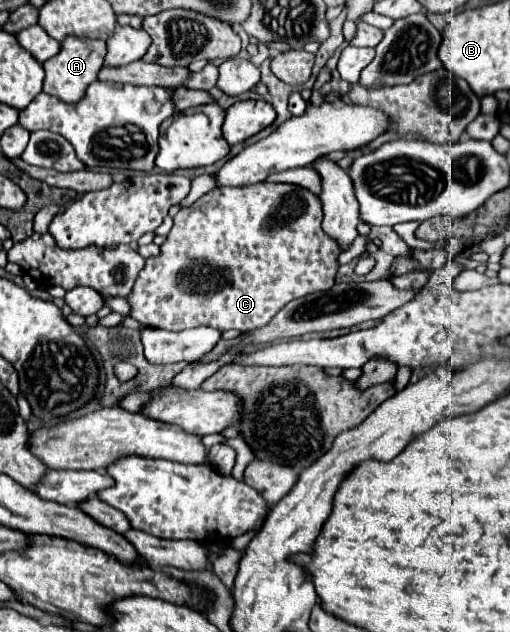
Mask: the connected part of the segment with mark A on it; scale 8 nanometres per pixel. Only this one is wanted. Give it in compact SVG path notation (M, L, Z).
M68 35L64 41L64 47L58 55L48 59L44 63L44 93L54 95L66 103L78 103L82 95L86 95L86 87L98 79L98 73L102 69L102 61L106 55L106 43L100 39L88 39L88 37L76 37Z

